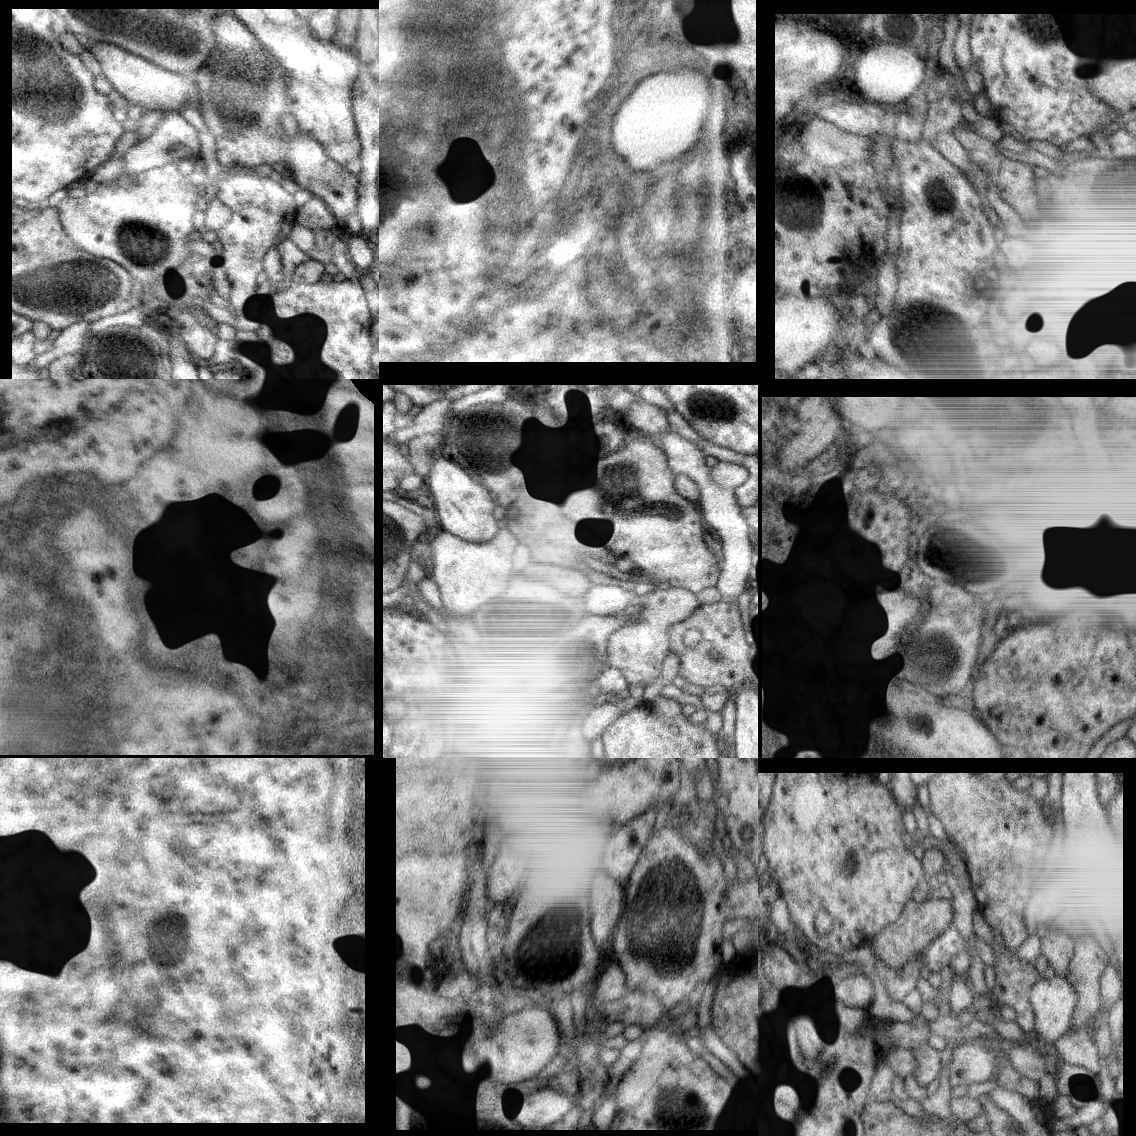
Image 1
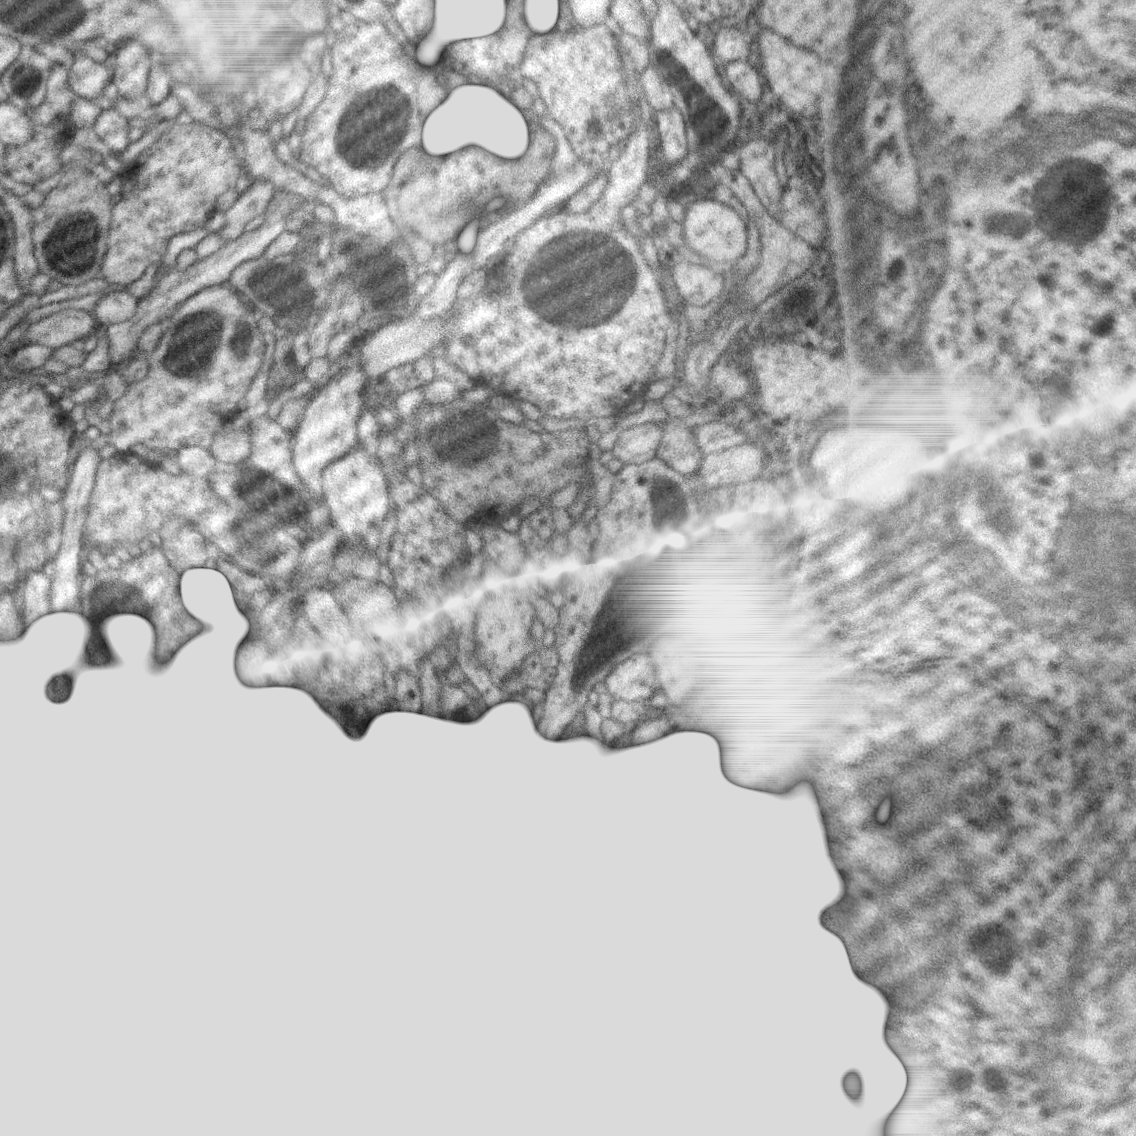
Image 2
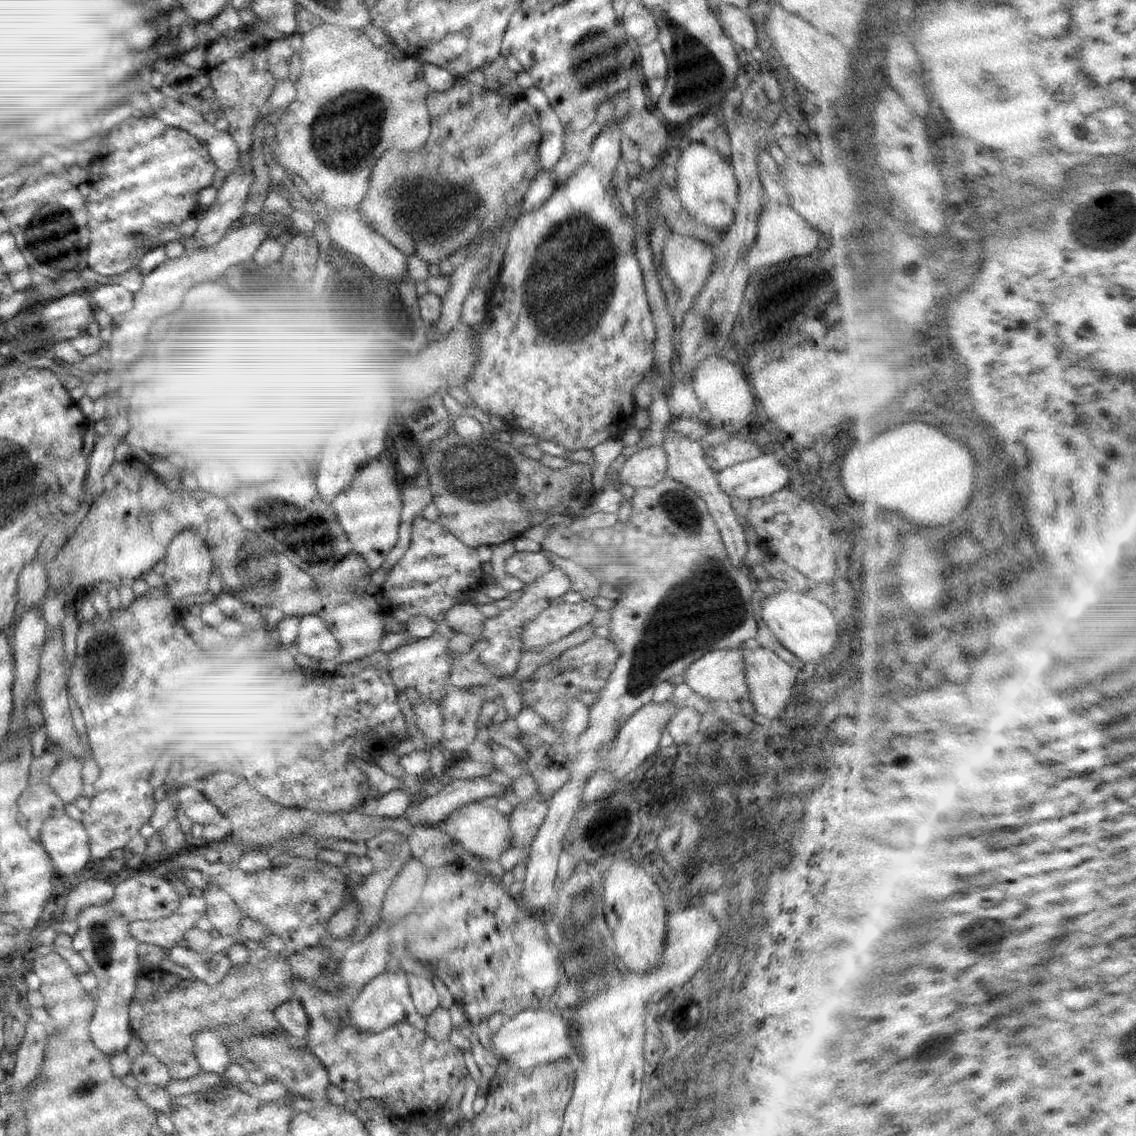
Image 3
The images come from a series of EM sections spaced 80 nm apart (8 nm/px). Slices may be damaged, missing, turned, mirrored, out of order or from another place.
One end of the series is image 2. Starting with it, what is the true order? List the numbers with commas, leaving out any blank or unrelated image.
2, 3, 1

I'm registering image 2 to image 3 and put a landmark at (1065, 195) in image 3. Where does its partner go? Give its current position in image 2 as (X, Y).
(1039, 172)

